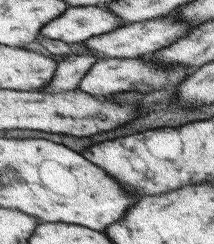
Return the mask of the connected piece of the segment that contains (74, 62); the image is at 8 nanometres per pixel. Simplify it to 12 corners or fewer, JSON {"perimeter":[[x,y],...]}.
{"perimeter":[[101,55],[63,59],[47,92],[75,90],[103,58]]}

